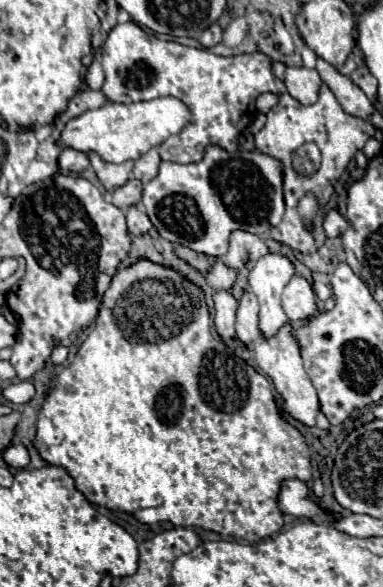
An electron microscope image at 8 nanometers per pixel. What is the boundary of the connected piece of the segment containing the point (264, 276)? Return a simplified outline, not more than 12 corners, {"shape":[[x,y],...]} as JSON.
{"shape":[[266,254],[248,282],[260,302],[260,330],[278,332],[288,318],[282,290],[294,276],[284,254]]}

